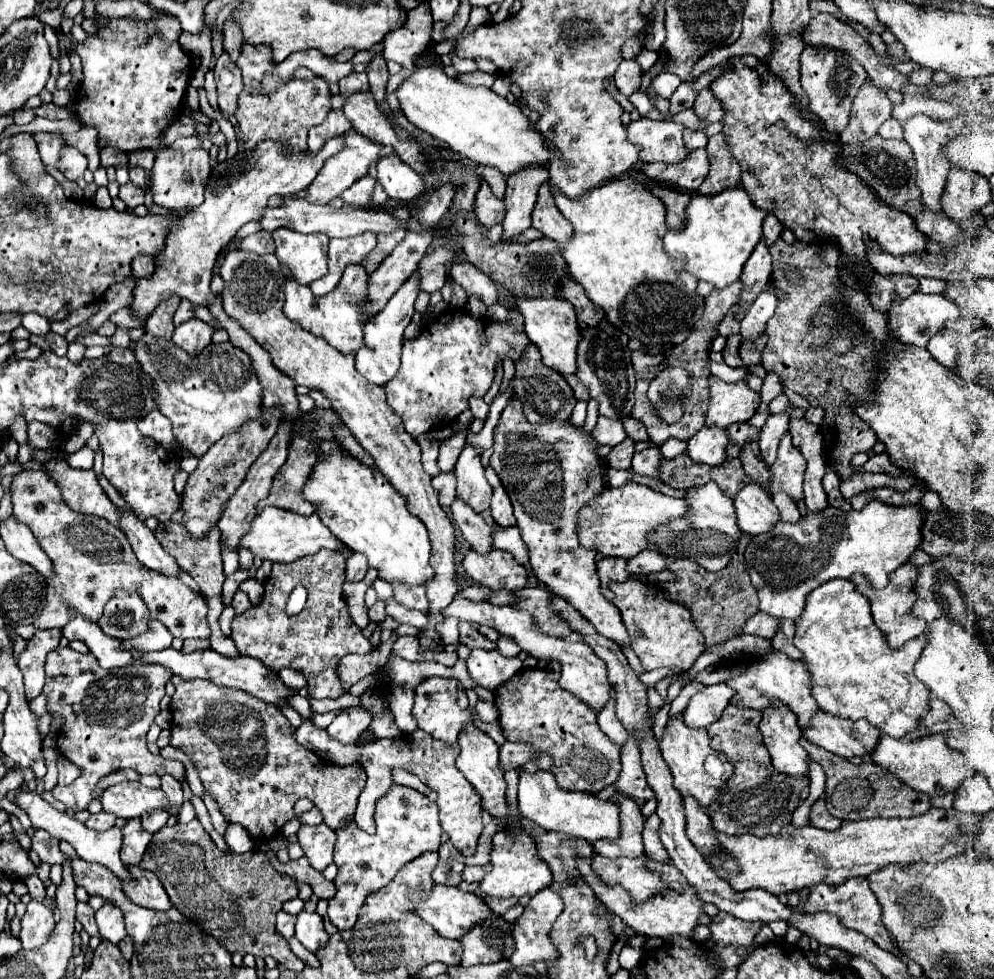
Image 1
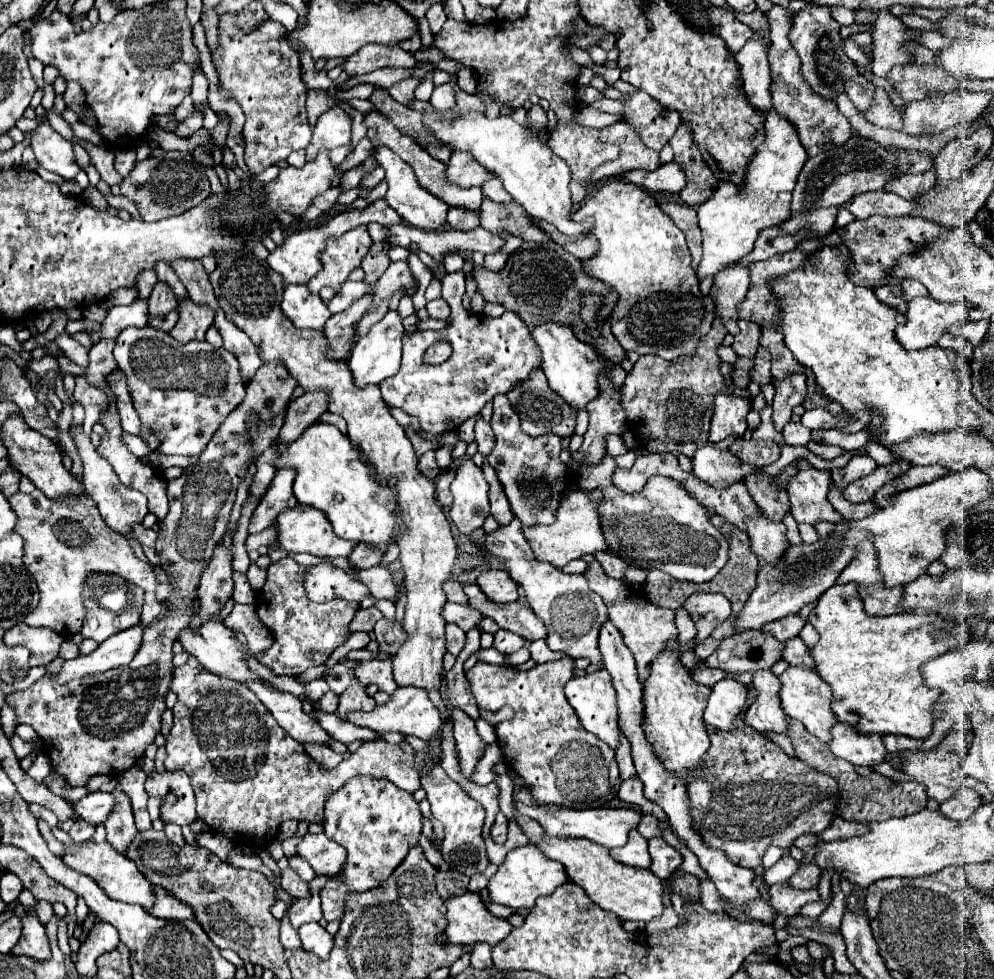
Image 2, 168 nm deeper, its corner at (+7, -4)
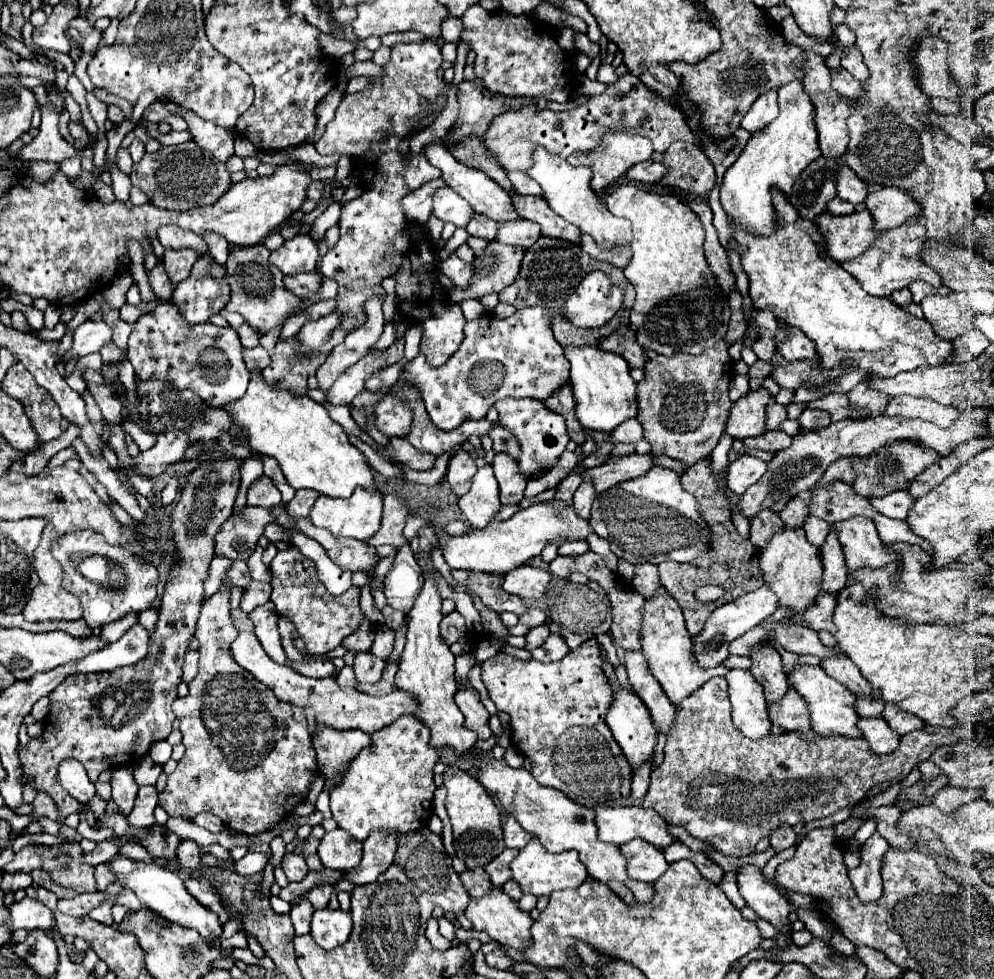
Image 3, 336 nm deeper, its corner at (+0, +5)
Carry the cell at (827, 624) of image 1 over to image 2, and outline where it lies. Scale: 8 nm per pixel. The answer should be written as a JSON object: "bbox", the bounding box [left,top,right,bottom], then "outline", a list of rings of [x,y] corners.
{"bbox":[808,585,968,739],"outline":[[[836,585],[824,591],[816,601],[816,607],[810,611],[808,621],[818,631],[820,639],[810,649],[810,657],[814,659],[816,673],[832,687],[832,713],[840,723],[850,723],[852,729],[870,735],[904,735],[904,737],[920,737],[926,739],[932,733],[932,715],[930,709],[940,697],[936,689],[930,689],[922,683],[920,663],[926,663],[932,657],[938,657],[954,647],[960,647],[968,641],[968,625],[964,621],[948,623],[940,615],[916,615],[902,613],[890,617],[870,617],[862,609],[862,601],[858,595],[858,585]]]}

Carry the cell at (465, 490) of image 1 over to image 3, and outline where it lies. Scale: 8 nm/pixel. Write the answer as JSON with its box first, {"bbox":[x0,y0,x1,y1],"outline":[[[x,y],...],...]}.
{"bbox":[459,466,499,528],"outline":[[[491,466],[477,470],[471,490],[459,500],[459,508],[471,528],[483,528],[499,514],[499,486],[495,482]]]}

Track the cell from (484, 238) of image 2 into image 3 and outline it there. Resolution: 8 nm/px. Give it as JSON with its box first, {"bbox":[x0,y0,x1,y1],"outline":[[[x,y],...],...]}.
{"bbox":[497,220,541,250],"outline":[[[521,220],[521,222],[507,222],[499,226],[497,240],[511,246],[521,246],[523,250],[529,250],[537,240],[541,238],[541,230],[535,222]]]}

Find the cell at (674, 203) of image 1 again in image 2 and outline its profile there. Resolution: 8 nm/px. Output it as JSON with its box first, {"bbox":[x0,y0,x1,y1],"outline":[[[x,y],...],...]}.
{"bbox":[660,201,702,269],"outline":[[[666,201],[660,203],[660,209],[664,213],[668,213],[674,223],[682,229],[682,233],[686,235],[690,253],[692,253],[692,267],[696,269],[702,257],[702,237],[700,237],[700,227],[698,227],[698,219],[696,219],[696,209],[688,207],[684,203],[674,203],[674,201]]]}

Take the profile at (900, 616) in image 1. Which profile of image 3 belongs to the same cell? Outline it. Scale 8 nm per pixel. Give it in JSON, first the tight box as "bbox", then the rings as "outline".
{"bbox":[835,518,899,572],"outline":[[[849,518],[835,522],[835,530],[849,572],[865,566],[881,568],[899,558],[897,554],[889,554],[885,550],[875,524],[869,518]]]}

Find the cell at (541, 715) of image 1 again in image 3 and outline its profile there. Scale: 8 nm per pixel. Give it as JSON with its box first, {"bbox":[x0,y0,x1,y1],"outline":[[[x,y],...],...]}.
{"bbox":[479,638,633,808],"outline":[[[595,638],[559,662],[543,664],[499,652],[479,666],[497,710],[511,716],[511,744],[531,760],[531,774],[539,784],[561,790],[587,808],[629,796],[633,770],[605,722],[613,694]]]}

